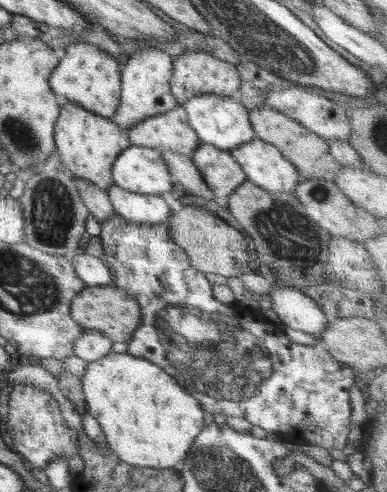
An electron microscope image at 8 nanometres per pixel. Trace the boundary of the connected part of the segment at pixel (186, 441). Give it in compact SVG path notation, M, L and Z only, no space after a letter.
M111 352L89 362L81 381L88 407L86 417L99 422L108 447L122 462L141 467L177 467L204 428L199 400L146 359Z

